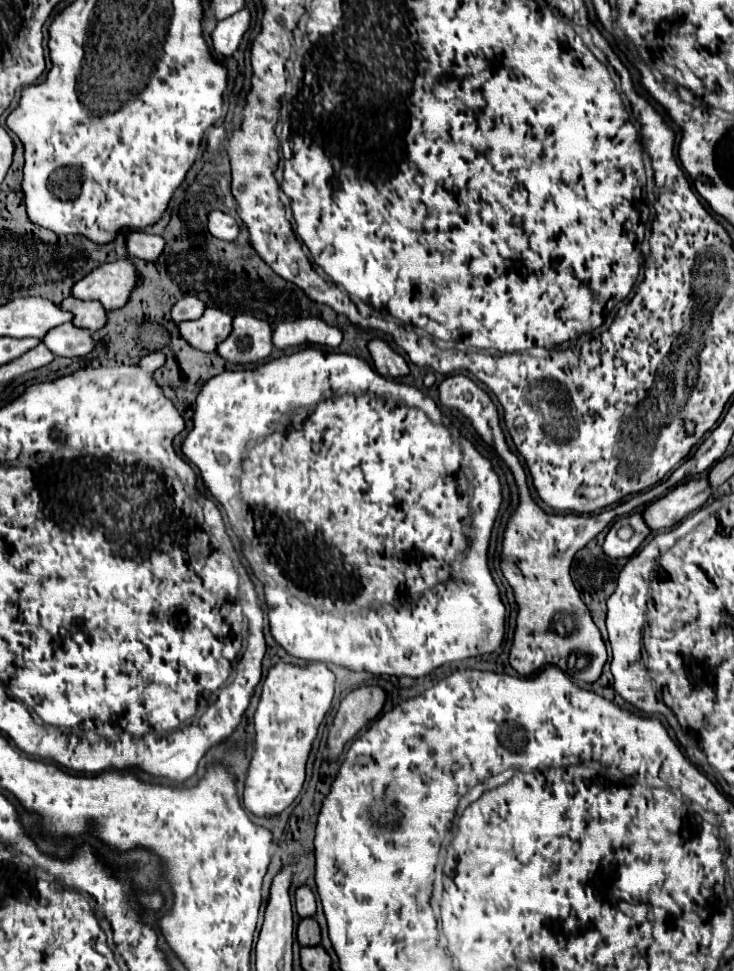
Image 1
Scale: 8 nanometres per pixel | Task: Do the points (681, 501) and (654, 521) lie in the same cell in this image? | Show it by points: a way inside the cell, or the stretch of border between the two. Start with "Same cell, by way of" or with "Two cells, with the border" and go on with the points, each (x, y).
Same cell, by way of (664, 505)

